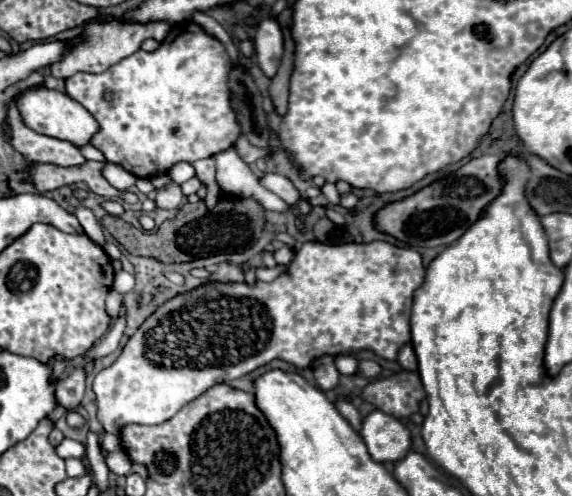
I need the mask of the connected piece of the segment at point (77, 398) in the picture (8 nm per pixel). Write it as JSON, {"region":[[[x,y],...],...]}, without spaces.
{"region":[[[76,367],[72,375],[58,381],[56,399],[67,411],[67,423],[70,427],[82,427],[84,417],[76,411],[84,395],[84,367]]]}

